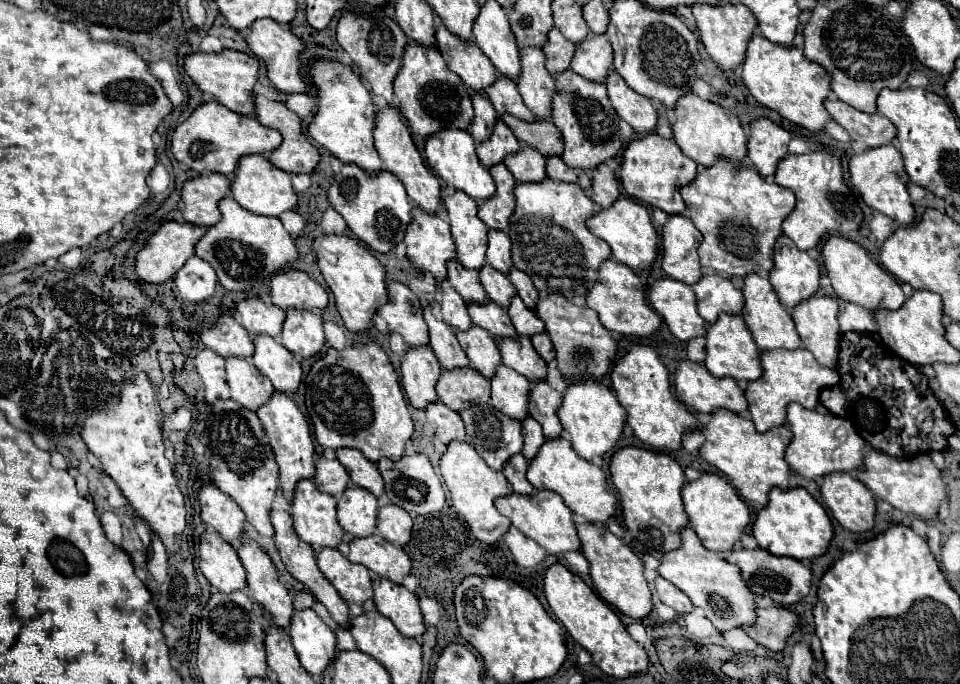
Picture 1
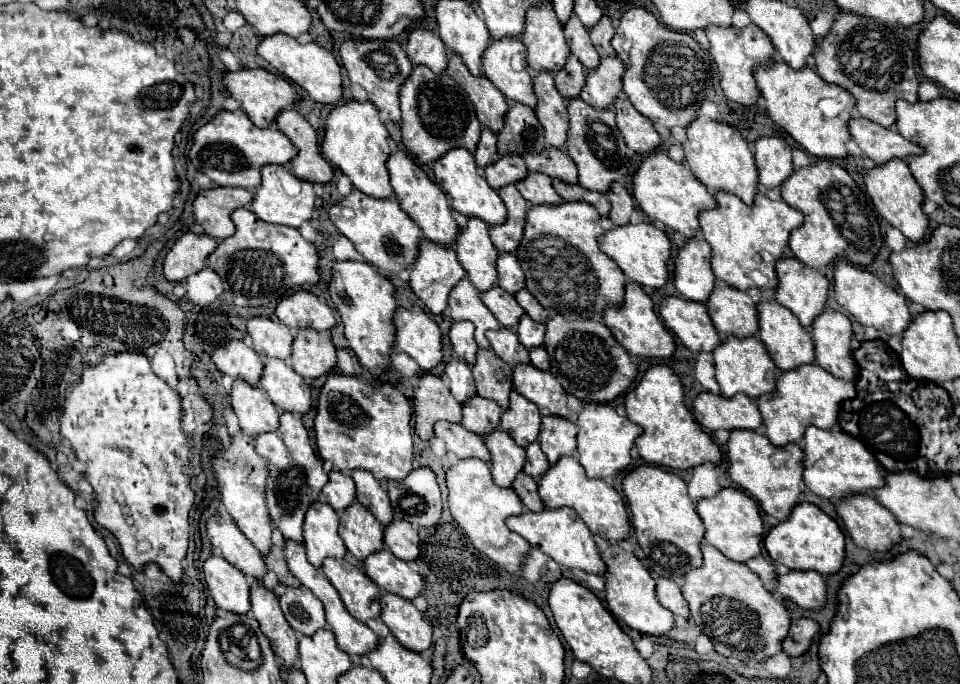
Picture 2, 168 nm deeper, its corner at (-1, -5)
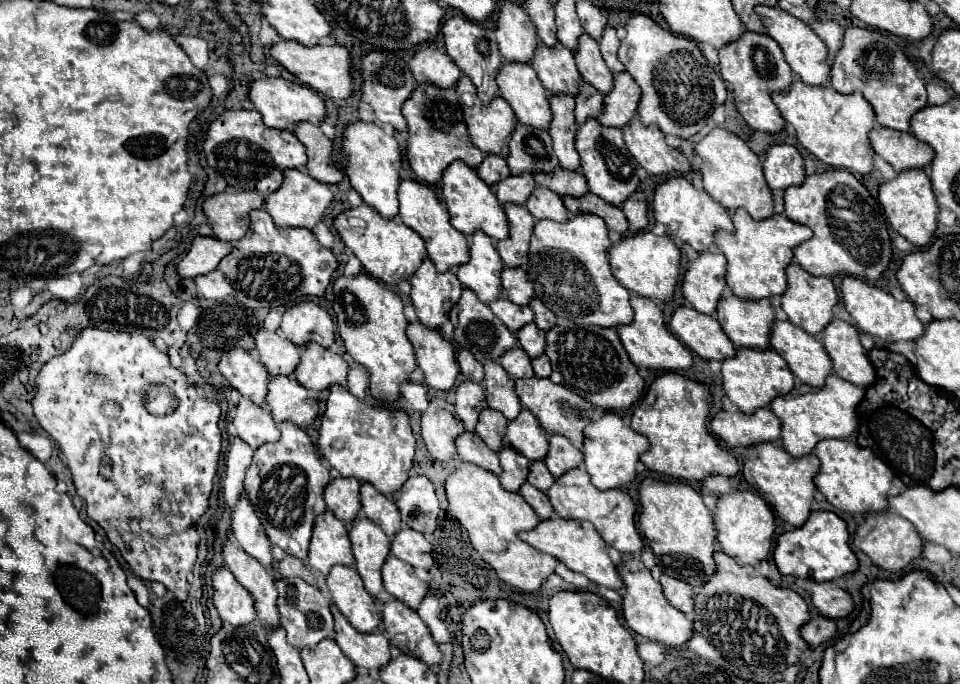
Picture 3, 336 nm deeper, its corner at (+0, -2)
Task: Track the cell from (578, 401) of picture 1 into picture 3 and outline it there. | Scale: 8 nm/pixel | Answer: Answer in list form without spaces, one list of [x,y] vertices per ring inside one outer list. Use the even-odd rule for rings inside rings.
[[[606,411],[600,419],[590,421],[584,429],[584,467],[592,477],[594,487],[598,489],[616,489],[632,483],[636,477],[636,461],[638,455],[648,449],[648,439],[628,427],[616,413]]]

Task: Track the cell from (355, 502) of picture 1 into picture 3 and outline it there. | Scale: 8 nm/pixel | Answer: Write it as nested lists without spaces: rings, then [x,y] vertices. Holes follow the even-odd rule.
[[[360,515],[350,523],[350,543],[356,559],[356,571],[360,573],[364,587],[370,595],[376,595],[382,589],[380,567],[384,565],[390,553],[390,539],[386,533],[368,517]]]

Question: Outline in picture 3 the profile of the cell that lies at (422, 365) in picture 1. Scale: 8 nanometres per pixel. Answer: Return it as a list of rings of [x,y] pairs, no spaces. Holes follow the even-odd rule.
[[[434,397],[422,413],[422,439],[430,455],[438,461],[450,461],[456,453],[454,437],[464,431],[464,423],[456,417],[454,405],[442,397]]]

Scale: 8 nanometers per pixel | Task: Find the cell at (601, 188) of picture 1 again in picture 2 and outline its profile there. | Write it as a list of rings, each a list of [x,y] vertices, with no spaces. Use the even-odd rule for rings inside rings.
[[[617,182],[611,186],[611,190],[607,192],[607,198],[611,202],[611,212],[609,212],[609,218],[617,224],[617,226],[625,226],[629,224],[629,218],[631,218],[631,212],[635,208],[635,200],[631,198],[629,190]]]

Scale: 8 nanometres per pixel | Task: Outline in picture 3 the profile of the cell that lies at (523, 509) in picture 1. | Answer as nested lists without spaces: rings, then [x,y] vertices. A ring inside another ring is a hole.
[[[550,517],[546,521],[540,521],[530,531],[520,531],[518,537],[528,541],[536,549],[542,549],[542,553],[548,553],[548,555],[556,557],[568,569],[584,573],[590,581],[594,581],[598,585],[604,585],[604,587],[610,587],[610,589],[620,589],[622,587],[622,581],[620,581],[618,573],[616,573],[616,567],[614,567],[614,563],[610,561],[610,557],[606,553],[604,539],[598,537],[596,529],[592,529],[592,525],[588,521]]]

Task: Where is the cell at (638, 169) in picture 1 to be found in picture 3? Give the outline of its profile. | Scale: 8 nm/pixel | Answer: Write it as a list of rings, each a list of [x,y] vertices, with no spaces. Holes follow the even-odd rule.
[[[672,175],[664,183],[656,185],[652,211],[658,223],[670,227],[674,235],[678,235],[684,243],[690,243],[696,251],[708,251],[714,245],[716,229],[726,229],[726,231],[734,229],[728,211],[718,201],[714,201],[706,191],[696,189],[686,177],[680,175]]]

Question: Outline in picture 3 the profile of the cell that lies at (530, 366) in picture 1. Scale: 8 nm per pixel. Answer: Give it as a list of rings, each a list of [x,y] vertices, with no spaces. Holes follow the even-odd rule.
[[[536,375],[530,379],[516,379],[516,393],[522,405],[538,417],[540,425],[546,431],[560,433],[568,437],[576,447],[582,447],[582,431],[594,415],[594,407],[588,401],[584,401],[584,397],[578,397],[576,393],[570,393],[562,385],[556,385],[550,379],[536,377]]]

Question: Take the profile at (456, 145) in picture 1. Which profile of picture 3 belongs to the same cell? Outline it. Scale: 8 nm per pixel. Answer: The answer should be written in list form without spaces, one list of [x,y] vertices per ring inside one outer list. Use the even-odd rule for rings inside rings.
[[[454,161],[454,163],[448,165],[448,169],[444,169],[444,175],[442,175],[442,195],[444,195],[444,201],[448,205],[450,223],[460,233],[472,235],[476,229],[482,229],[494,241],[500,241],[500,239],[508,237],[506,213],[504,213],[502,205],[500,205],[500,201],[496,199],[492,187],[486,185],[478,177],[478,173],[472,167],[468,167],[464,161]]]

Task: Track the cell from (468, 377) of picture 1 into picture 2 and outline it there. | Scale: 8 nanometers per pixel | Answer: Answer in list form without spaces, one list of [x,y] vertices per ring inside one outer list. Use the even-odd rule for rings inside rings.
[[[473,396],[465,406],[463,406],[463,426],[477,434],[477,436],[485,436],[491,430],[495,430],[499,426],[501,420],[501,408],[487,398],[481,396]]]

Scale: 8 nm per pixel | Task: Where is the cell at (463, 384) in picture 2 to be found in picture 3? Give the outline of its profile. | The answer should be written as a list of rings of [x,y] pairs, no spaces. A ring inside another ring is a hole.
[[[464,379],[456,385],[456,415],[464,421],[468,431],[474,431],[474,425],[478,421],[480,409],[486,407],[484,401],[484,387],[476,381]]]

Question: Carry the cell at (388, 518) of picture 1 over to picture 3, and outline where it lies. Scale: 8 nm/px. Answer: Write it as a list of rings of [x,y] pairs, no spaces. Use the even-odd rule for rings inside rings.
[[[404,525],[392,539],[392,547],[390,547],[390,555],[414,565],[414,567],[422,567],[422,569],[430,569],[432,567],[432,547],[426,541],[426,537],[422,533],[416,533],[414,529],[410,529],[408,525]]]

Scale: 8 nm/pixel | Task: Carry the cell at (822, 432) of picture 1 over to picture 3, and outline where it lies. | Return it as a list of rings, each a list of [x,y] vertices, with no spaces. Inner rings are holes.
[[[824,439],[816,445],[814,455],[820,459],[820,469],[816,473],[816,489],[840,511],[864,515],[868,511],[882,511],[888,507],[886,497],[898,495],[902,483],[888,469],[888,465],[872,453],[872,449],[860,447],[854,439]]]

